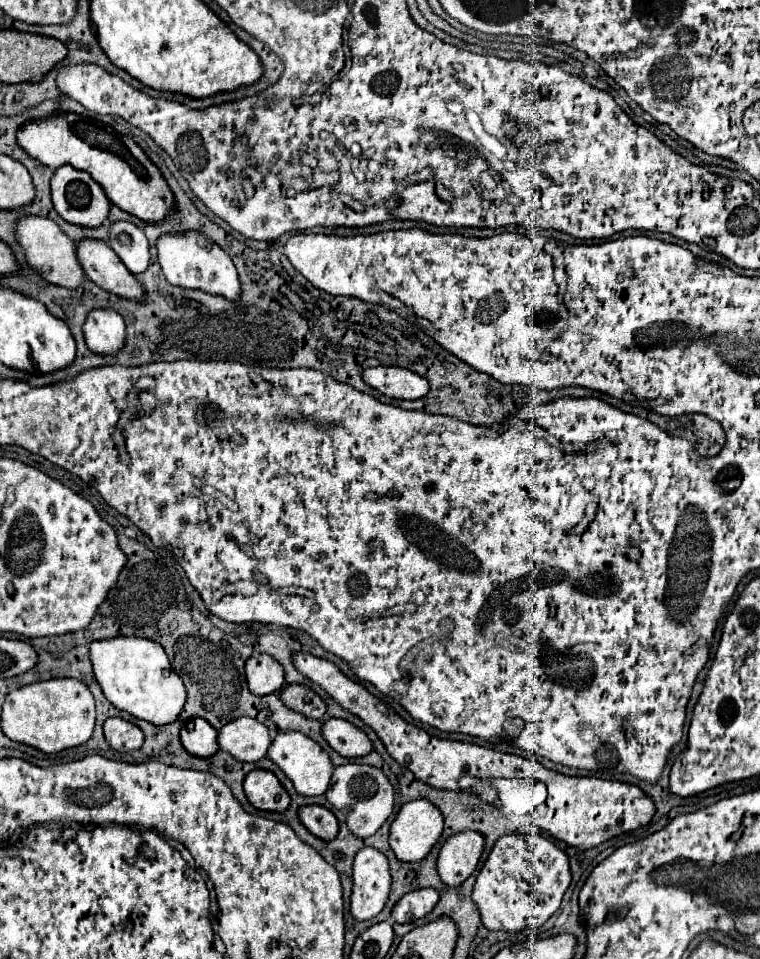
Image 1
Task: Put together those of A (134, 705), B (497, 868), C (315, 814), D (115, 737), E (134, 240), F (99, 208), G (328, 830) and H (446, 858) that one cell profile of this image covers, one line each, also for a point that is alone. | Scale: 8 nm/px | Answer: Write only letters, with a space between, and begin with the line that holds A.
A
B
C G
D
E
F
H

